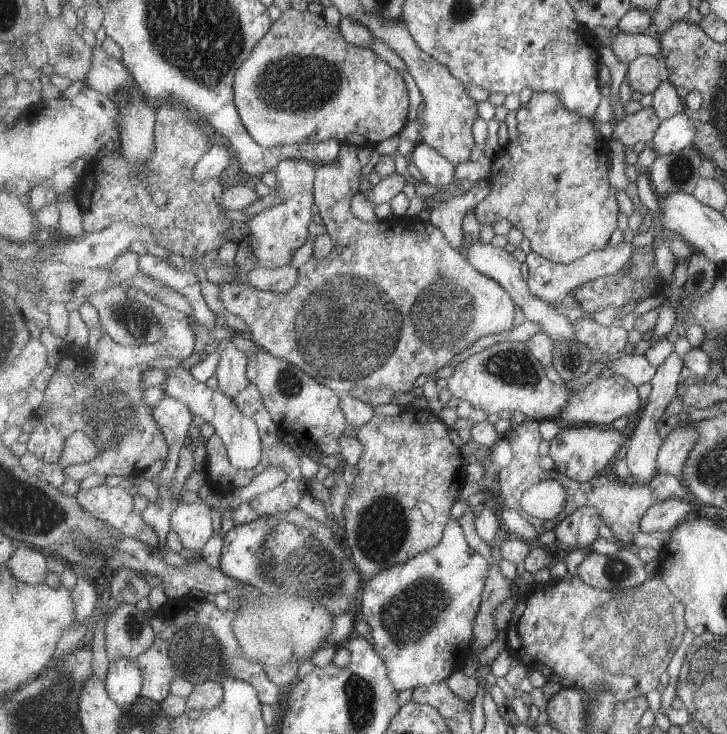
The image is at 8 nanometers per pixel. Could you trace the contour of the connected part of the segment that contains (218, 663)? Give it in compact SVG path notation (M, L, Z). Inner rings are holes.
M189 596L185 600L169 600L167 605L151 617L150 623L157 634L154 646L137 660L144 676L142 696L160 703L167 698L171 683L178 678L186 678L196 685L207 681L223 682L227 677L235 677L254 685L263 704L275 706L279 702L278 684L273 683L265 674L263 663L251 660L251 657L247 656L239 637L233 634L233 620L237 620L238 612L239 608L235 604L227 610L219 610L211 598L197 600Z

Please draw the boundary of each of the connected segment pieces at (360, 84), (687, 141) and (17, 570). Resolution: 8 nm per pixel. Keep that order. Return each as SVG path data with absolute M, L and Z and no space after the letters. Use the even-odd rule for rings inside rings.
M292 7L287 12L282 13L274 22L272 29L259 42L251 56L236 72L234 76L234 97L246 129L260 145L268 149L307 141L319 142L327 139L337 139L339 142L345 142L345 144L355 145L356 147L375 147L385 139L398 135L406 127L409 104L411 104L409 90L407 90L407 84L405 84L405 78L403 78L401 72L399 73L395 68L391 68L372 49L364 49L349 44L345 40L341 29L332 25L322 14L314 14L307 10L299 12L299 10L294 10Z
M687 112L665 119L652 140L652 148L658 155L668 155L694 145L696 122Z
M18 545L7 566L19 580L30 585L40 585L45 582L45 576L49 572L47 568L49 557L49 553L35 547Z

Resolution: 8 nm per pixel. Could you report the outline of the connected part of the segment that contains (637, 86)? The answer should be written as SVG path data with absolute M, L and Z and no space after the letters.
M637 52L628 64L625 80L634 91L653 94L664 81L664 66L656 52Z

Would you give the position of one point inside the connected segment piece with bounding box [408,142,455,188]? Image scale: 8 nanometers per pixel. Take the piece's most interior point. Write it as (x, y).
(436, 170)

